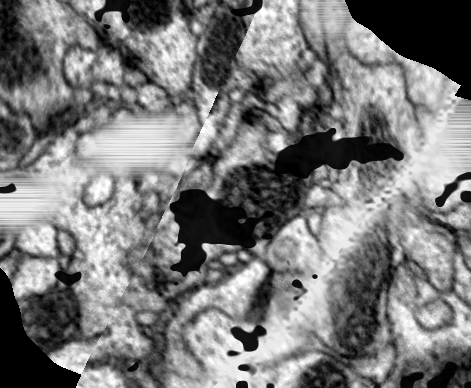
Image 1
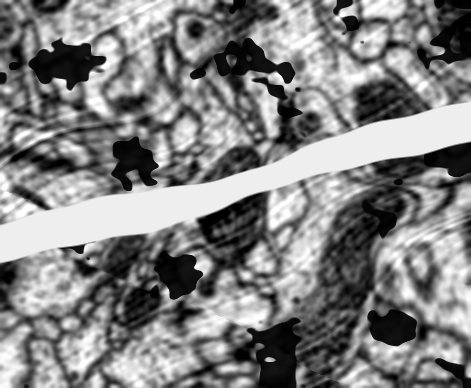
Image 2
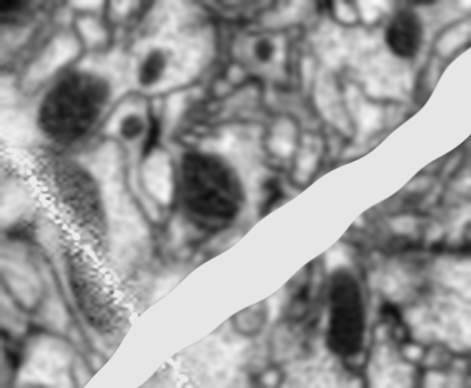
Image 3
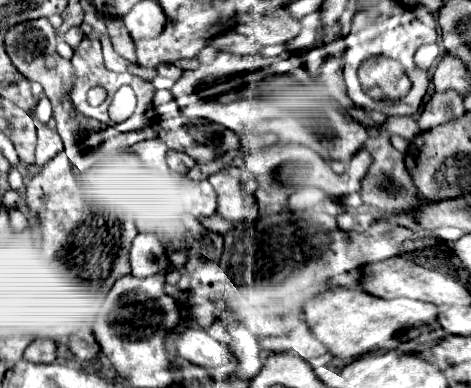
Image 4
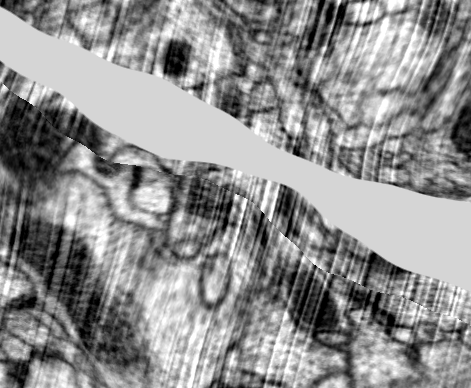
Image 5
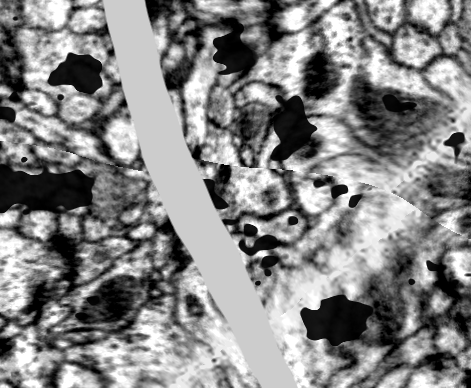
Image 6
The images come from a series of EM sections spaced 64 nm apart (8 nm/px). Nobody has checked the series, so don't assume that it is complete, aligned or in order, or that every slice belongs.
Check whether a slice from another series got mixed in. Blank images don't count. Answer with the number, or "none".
4

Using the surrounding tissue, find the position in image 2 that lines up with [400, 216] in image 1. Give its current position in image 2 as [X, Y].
[354, 349]

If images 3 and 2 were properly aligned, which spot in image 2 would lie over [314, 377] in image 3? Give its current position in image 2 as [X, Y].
[159, 350]

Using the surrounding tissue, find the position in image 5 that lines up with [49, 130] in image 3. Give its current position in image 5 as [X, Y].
[8, 164]

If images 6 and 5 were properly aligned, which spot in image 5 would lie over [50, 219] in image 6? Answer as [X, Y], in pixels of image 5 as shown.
[426, 188]

